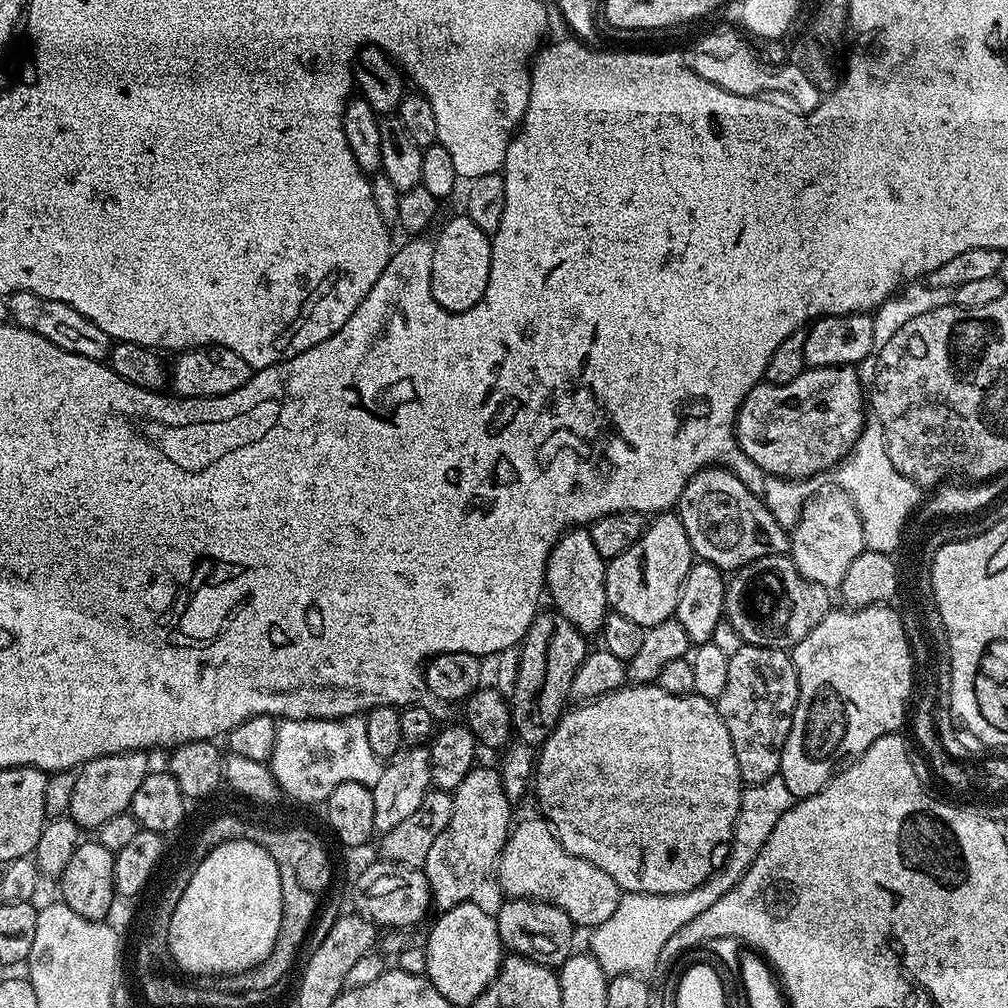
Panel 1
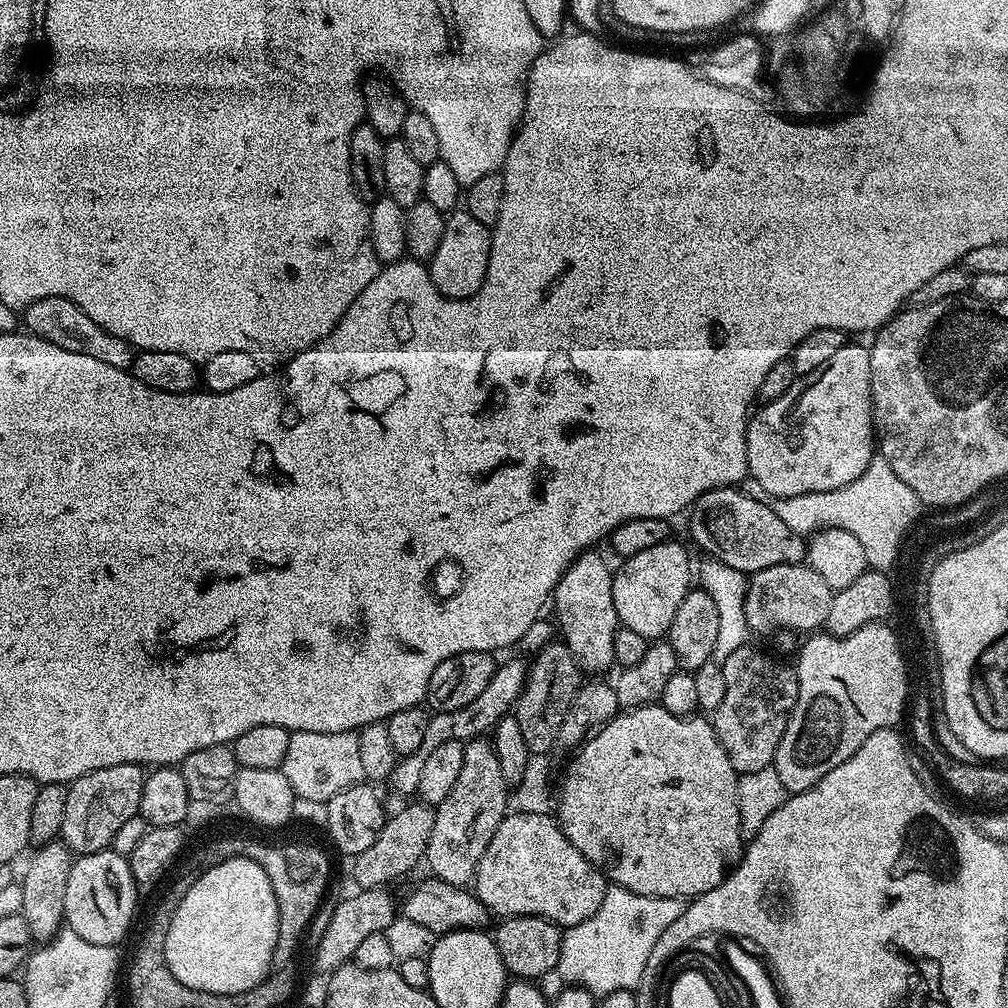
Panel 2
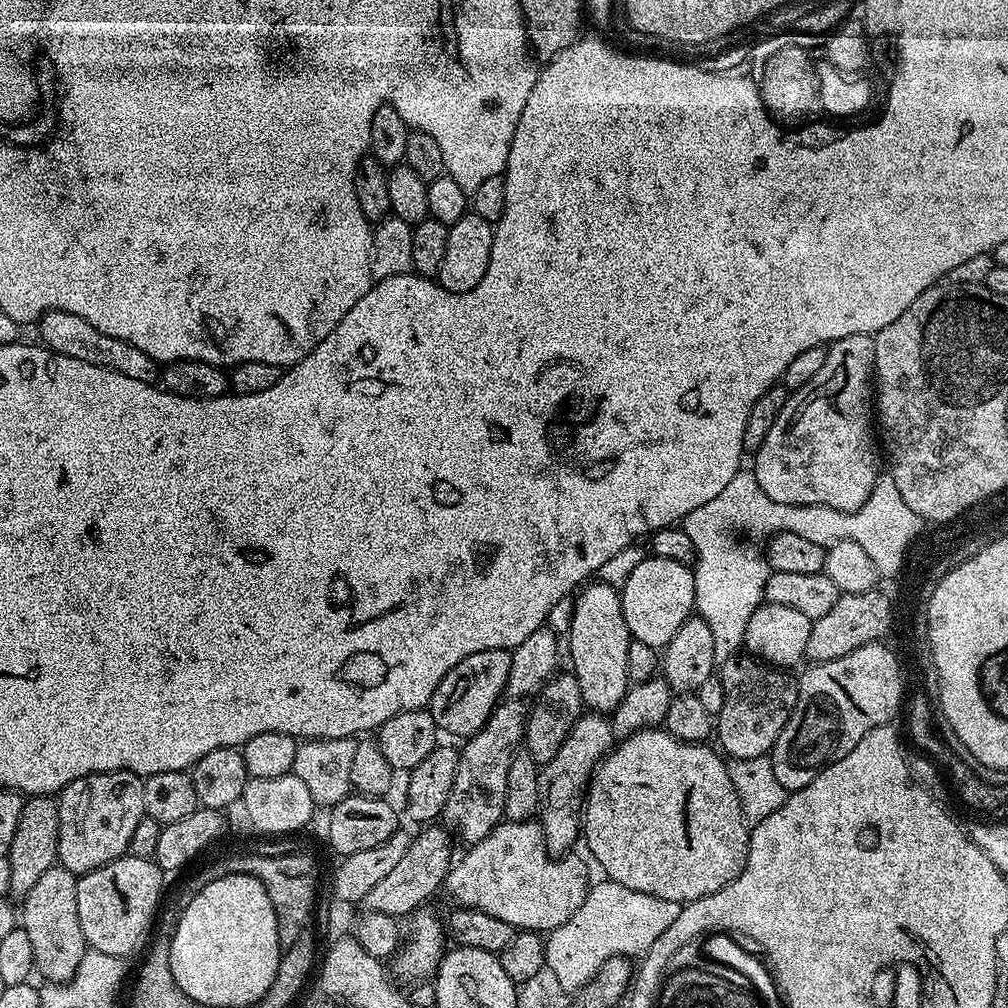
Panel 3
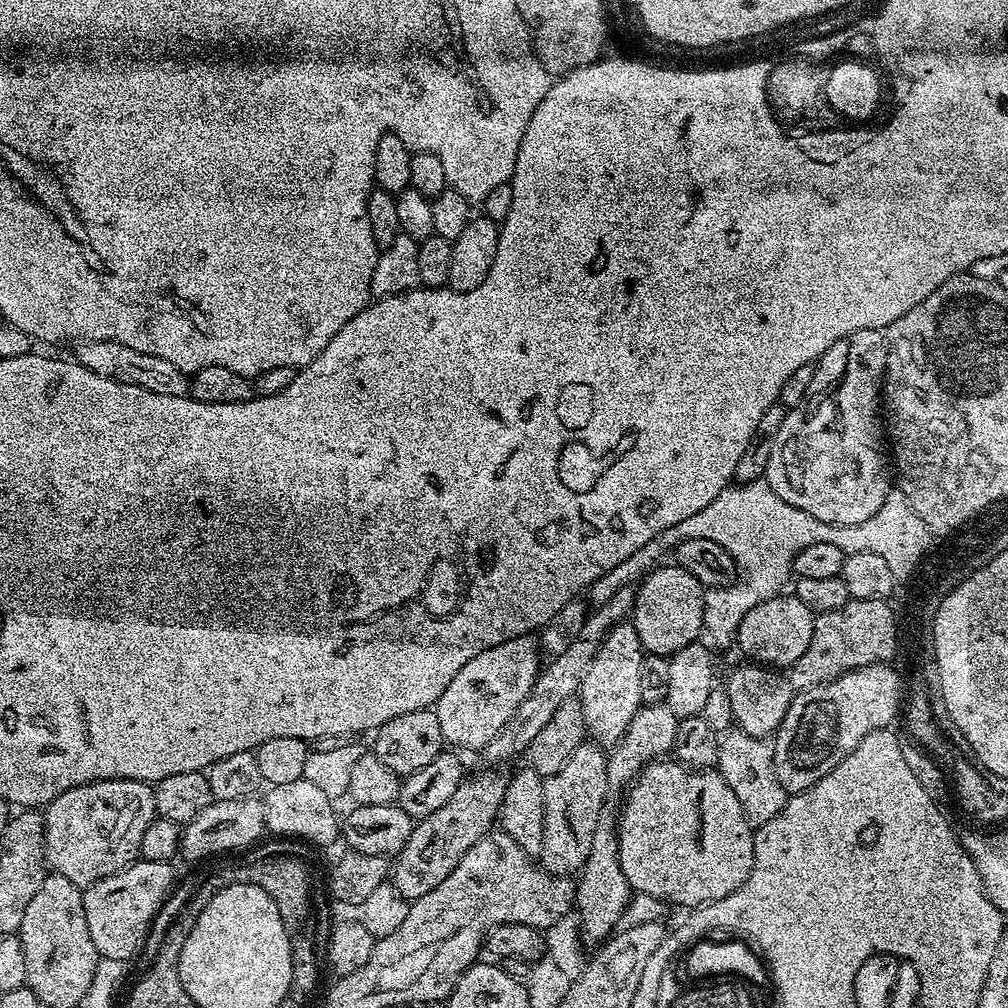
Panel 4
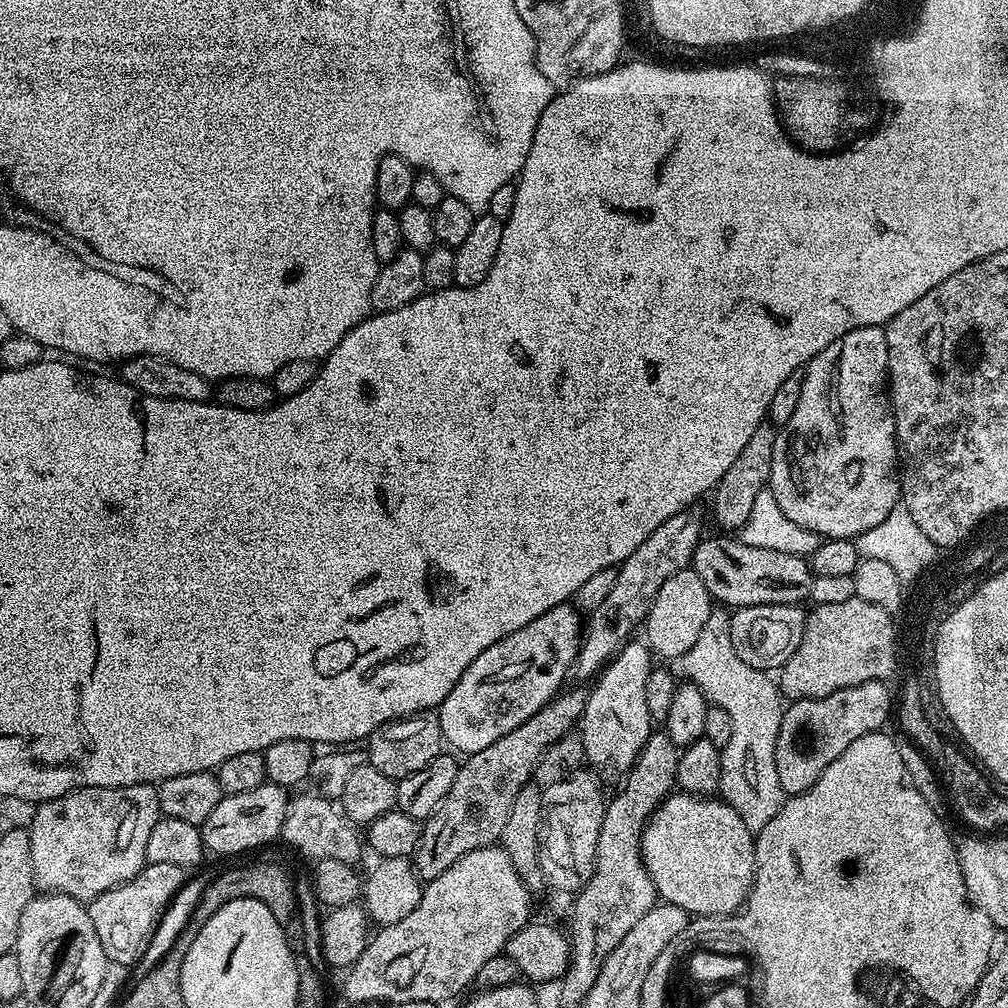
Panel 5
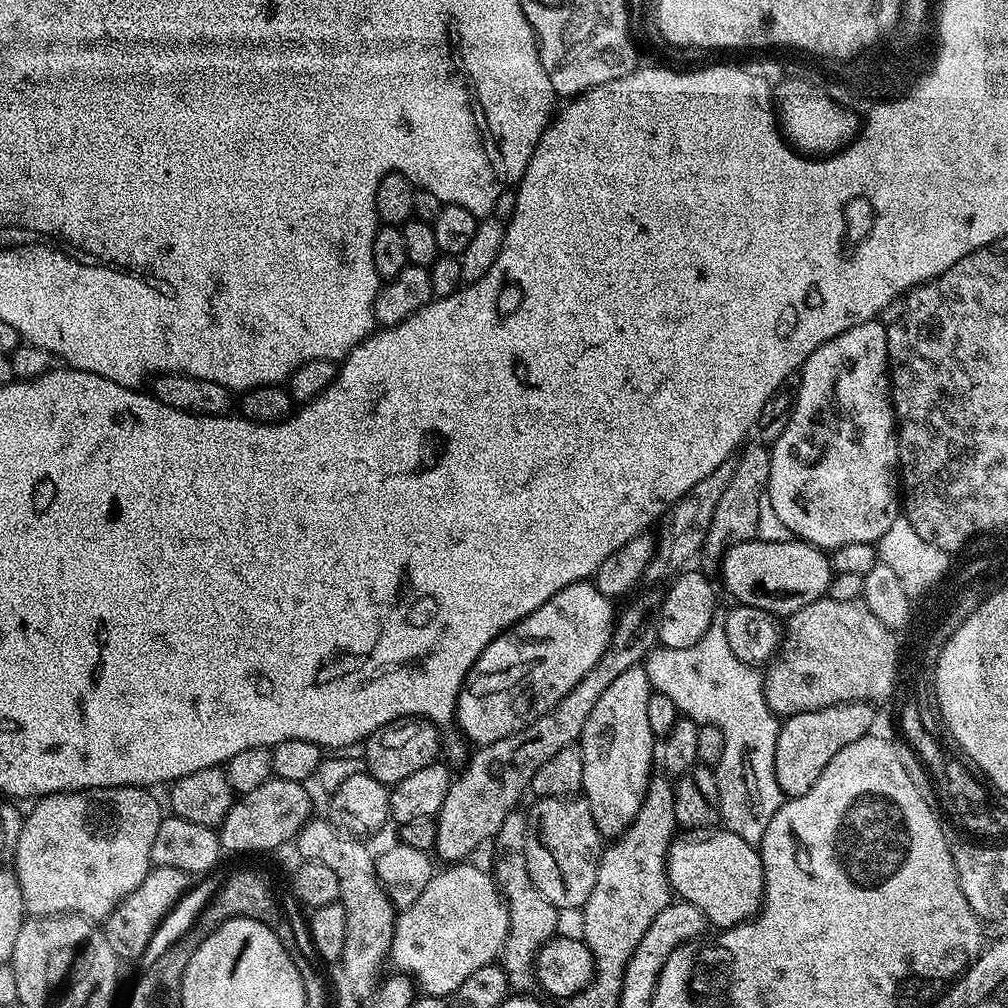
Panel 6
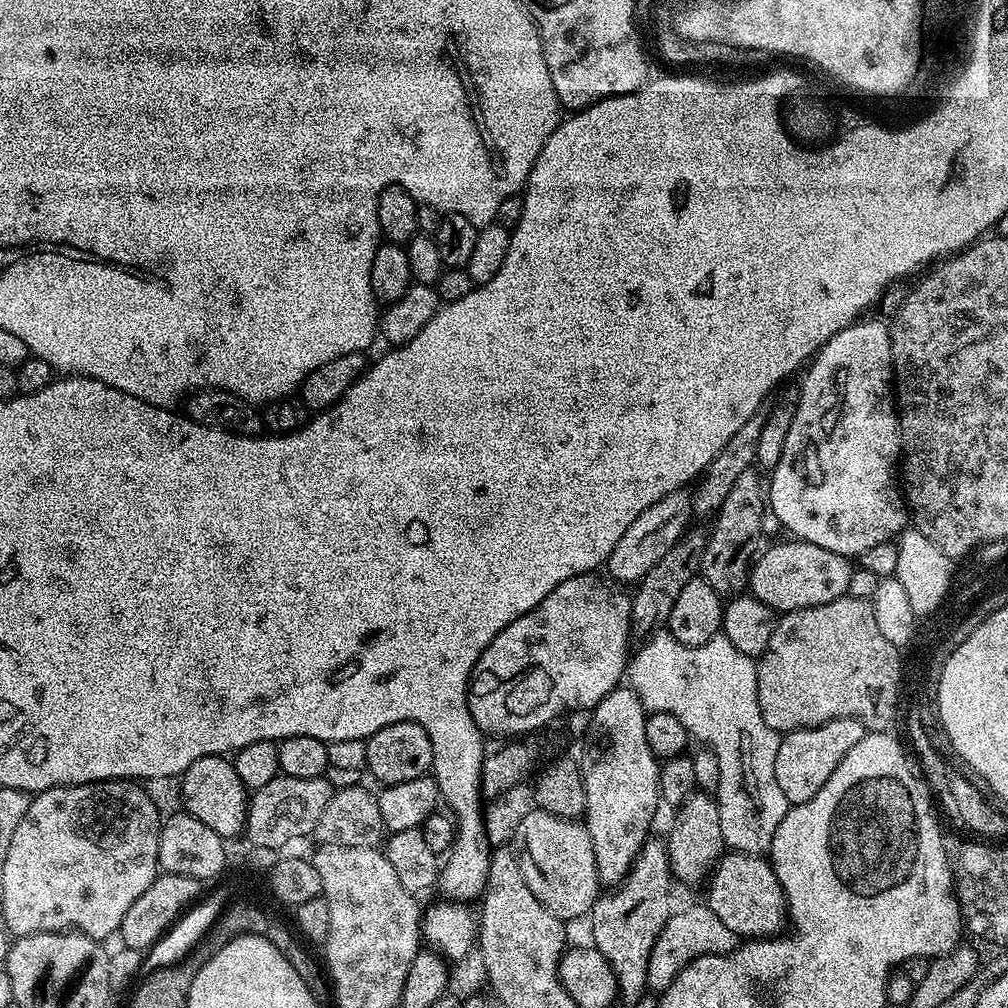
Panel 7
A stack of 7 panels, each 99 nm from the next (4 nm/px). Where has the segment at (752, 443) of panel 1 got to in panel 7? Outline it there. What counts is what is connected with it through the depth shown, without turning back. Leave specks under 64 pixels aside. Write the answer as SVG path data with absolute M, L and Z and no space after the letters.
M861 319L859 322L844 328L834 338L830 338L812 357L803 373L804 384L799 385L800 401L796 403L794 422L790 422L790 434L786 434L786 446L782 446L782 458L778 458L778 466L771 469L772 485L766 488L766 500L780 523L781 529L789 528L791 535L798 540L805 540L814 546L822 546L822 550L834 550L834 554L842 554L849 558L859 558L870 546L878 546L878 542L886 542L899 537L905 531L910 520L910 512L898 483L898 461L900 454L900 422L898 409L894 403L894 377L892 374L892 355L890 354L889 325L880 320Z

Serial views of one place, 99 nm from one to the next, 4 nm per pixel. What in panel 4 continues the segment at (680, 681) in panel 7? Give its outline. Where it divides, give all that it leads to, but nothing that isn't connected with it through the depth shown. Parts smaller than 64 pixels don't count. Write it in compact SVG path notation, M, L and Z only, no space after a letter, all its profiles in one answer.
M739 730L733 731L720 742L719 774L728 783L730 790L734 790L738 802L742 802L742 810L749 824L753 826L770 822L770 818L774 818L774 814L778 814L784 808L786 793L774 774L772 745L771 739L747 736Z

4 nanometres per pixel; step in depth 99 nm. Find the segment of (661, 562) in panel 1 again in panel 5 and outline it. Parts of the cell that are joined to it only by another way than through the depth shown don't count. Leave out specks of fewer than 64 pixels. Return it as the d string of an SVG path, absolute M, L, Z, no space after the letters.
M691 567L684 568L674 578L669 578L658 590L654 602L648 611L648 618L642 625L642 632L645 632L646 643L657 657L665 656L666 659L675 661L694 642L698 642L698 634L702 634L702 626L706 626L706 618L710 618L714 601L711 594L706 590L706 582L698 578Z

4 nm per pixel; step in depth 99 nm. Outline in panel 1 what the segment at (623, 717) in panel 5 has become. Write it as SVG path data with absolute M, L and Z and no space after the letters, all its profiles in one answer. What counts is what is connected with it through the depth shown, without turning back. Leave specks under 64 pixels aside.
M577 526L565 532L560 541L552 547L550 558L546 562L544 583L547 599L552 599L551 607L585 634L599 633L604 626L604 617L610 611L604 581L605 567L606 562L598 554L588 528L584 526Z

